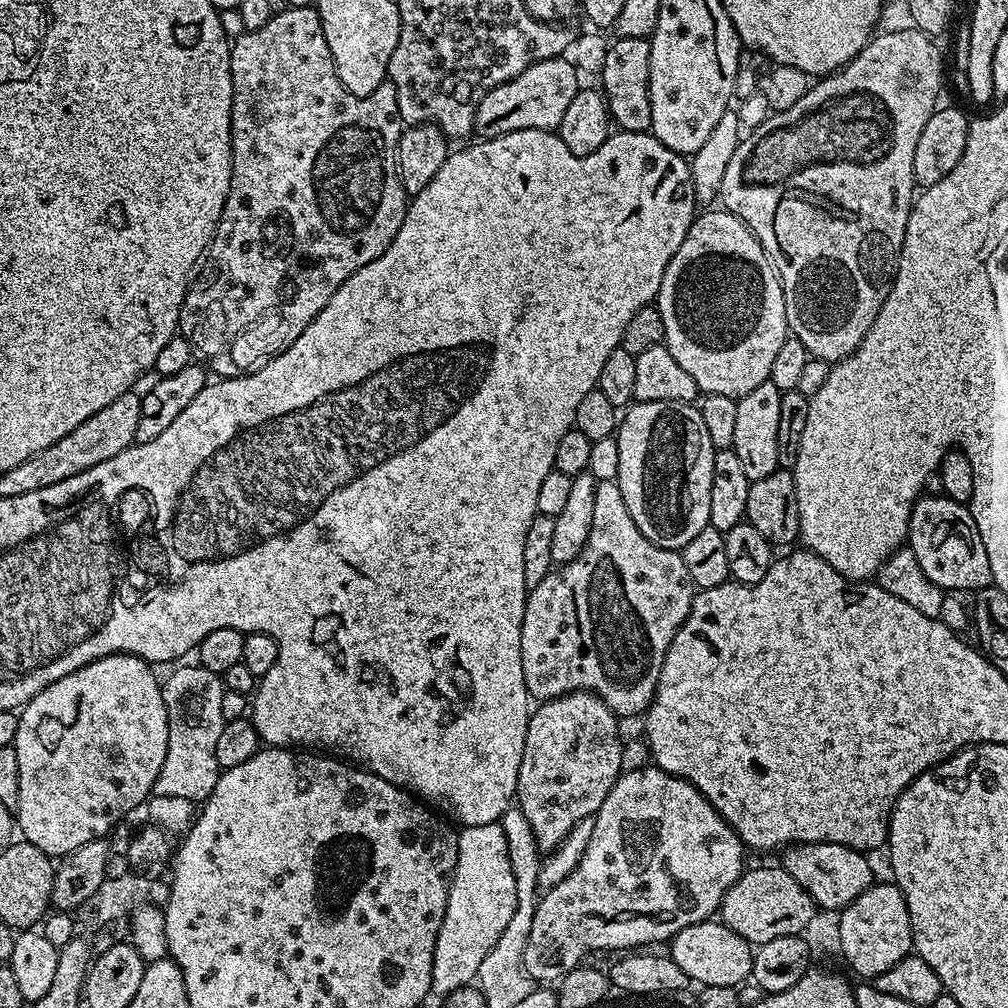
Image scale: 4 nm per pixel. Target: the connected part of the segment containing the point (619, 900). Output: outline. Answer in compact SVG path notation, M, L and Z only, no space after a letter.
M655 766L647 767L636 768L633 772L625 771L616 779L616 784L610 790L610 794L606 794L606 802L602 802L602 806L595 814L593 834L590 835L590 842L587 843L581 860L574 866L573 872L568 877L547 889L537 899L534 923L530 926L530 938L526 938L526 950L524 951L524 968L533 981L559 981L561 976L565 976L571 968L577 967L583 961L580 959L587 952L612 952L615 948L640 950L645 946L652 946L648 944L660 944L663 940L664 943L671 941L672 937L677 936L686 926L715 917L726 890L730 886L734 886L740 873L745 871L744 855L746 855L746 849L744 843L736 837L736 831L720 817L718 810L714 810L714 806L710 806L708 799L690 781L683 780L680 776L672 776Z

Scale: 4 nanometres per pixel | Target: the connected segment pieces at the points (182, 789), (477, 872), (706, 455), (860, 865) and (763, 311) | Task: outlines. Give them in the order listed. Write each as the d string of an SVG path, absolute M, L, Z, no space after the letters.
M193 664L193 666L182 666L167 679L164 678L161 688L167 712L167 748L166 759L158 772L158 778L155 779L153 795L184 798L193 804L203 803L217 785L220 773L216 748L219 735L222 734L226 723L222 718L222 694L226 691L223 679L219 673L206 670L199 664Z
M500 823L461 827L458 832L458 862L454 866L454 874L446 898L446 914L442 918L442 926L438 930L438 942L434 946L431 990L433 997L446 997L454 990L469 987L475 981L478 966L482 966L482 958L490 954L494 942L498 942L502 930L506 930L510 917L514 915L514 906L517 902L518 890L514 882L514 870L510 866L510 854L506 850L506 834Z
M636 402L623 413L614 435L618 442L615 482L620 488L622 502L626 502L626 510L630 510L630 518L634 518L634 526L659 548L684 548L686 542L709 523L710 486L717 453L710 442L710 434L706 434L699 407L695 403Z
M818 842L817 844L794 844L783 849L782 867L788 871L790 878L794 878L794 882L798 882L801 886L811 894L813 900L816 901L817 909L824 910L829 908L833 914L839 913L850 902L854 902L854 898L858 898L858 894L862 894L874 882L872 876L872 864L867 860L865 853L858 848L847 848L841 844L831 844L830 842Z
M712 210L701 211L692 221L682 246L678 246L678 254L674 254L674 258L670 258L670 262L666 266L666 274L662 278L660 292L654 301L654 307L659 310L662 318L664 344L670 350L670 354L674 354L678 366L682 366L682 370L686 370L686 374L690 374L690 378L694 378L697 389L704 394L726 394L739 398L750 394L750 390L754 390L754 386L762 386L762 382L768 379L774 357L778 355L778 349L782 347L784 339L790 335L786 322L786 302L784 301L784 291L780 285L780 277L776 274L772 259L766 255L764 247L760 245L756 235L733 212L727 210L708 211Z

